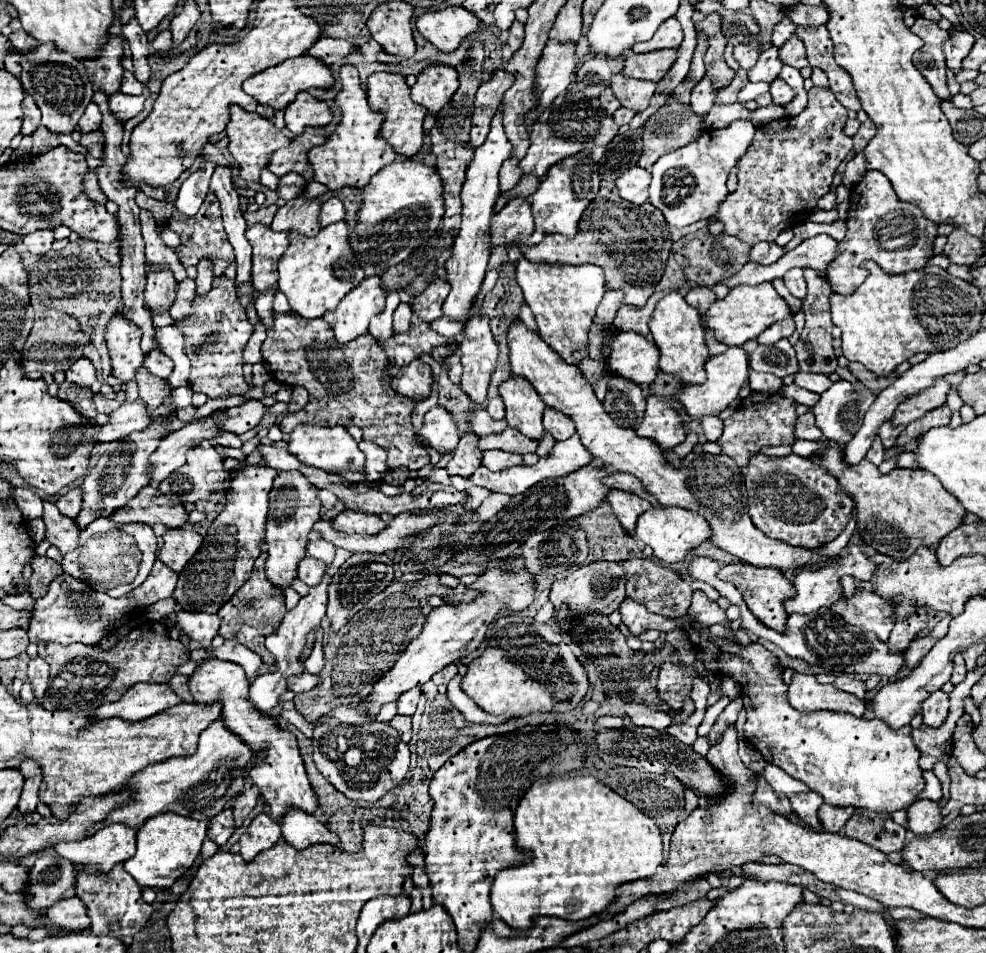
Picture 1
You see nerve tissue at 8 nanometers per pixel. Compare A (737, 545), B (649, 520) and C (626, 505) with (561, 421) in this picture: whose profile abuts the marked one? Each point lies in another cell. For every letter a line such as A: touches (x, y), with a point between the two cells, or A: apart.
A: touches (566, 414)
B: apart
C: apart

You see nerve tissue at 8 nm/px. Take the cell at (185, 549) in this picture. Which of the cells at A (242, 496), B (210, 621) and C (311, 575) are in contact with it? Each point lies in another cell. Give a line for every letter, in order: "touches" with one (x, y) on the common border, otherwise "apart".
A: touches (193, 554)
B: apart
C: apart

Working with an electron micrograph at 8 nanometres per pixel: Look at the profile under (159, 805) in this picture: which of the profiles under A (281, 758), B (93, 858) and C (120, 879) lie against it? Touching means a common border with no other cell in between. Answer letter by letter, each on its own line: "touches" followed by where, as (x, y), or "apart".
A: touches (237, 735)
B: touches (113, 822)
C: apart

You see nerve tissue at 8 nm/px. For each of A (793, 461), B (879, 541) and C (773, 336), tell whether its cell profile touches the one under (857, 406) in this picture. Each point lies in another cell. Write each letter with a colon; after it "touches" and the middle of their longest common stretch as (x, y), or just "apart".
A: apart
B: touches (834, 442)
C: apart

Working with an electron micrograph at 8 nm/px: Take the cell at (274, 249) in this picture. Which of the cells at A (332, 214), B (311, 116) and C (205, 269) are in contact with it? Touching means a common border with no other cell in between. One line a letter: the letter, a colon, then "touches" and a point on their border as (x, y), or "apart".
A: apart
B: apart
C: apart

